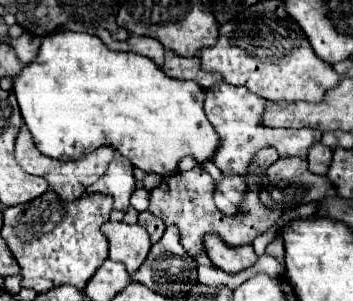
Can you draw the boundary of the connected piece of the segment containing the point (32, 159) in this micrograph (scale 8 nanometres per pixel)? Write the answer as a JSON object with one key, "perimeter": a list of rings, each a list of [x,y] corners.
{"perimeter":[[[22,124],[20,128],[20,134],[16,138],[16,160],[18,164],[28,172],[28,174],[34,174],[34,176],[40,176],[44,180],[48,180],[50,188],[58,192],[58,196],[66,202],[72,202],[72,200],[78,200],[86,188],[90,184],[94,184],[94,180],[98,180],[98,176],[102,176],[102,172],[106,172],[110,160],[114,158],[114,150],[110,146],[102,146],[94,152],[90,152],[88,156],[84,156],[82,160],[74,160],[74,162],[62,162],[62,160],[54,160],[54,158],[48,158],[44,154],[38,152],[38,148],[34,146],[32,142],[32,136],[30,136],[30,130],[26,128],[26,124]]]}

